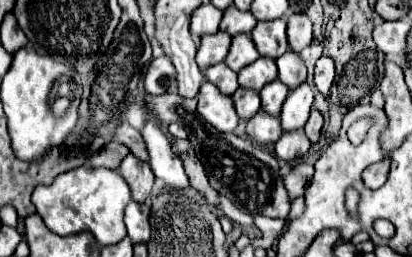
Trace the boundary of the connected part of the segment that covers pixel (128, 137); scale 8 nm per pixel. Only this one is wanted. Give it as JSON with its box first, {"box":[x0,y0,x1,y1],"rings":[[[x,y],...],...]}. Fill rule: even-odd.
{"box":[114,122,148,162],"rings":[[[122,122],[116,132],[114,132],[114,140],[126,144],[130,148],[130,152],[138,158],[138,160],[144,160],[148,162],[148,152],[146,152],[146,144],[142,140],[142,134],[138,130],[134,130],[130,124]]]}

